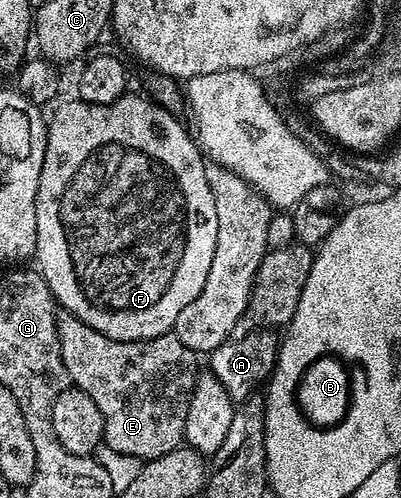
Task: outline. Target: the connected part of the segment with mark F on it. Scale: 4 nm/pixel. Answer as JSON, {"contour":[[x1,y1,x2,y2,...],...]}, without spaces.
{"contour":[[126,95,110,105,92,105,80,99,72,99,66,105,56,106,58,109,54,111,53,118,51,115,47,121,46,155,42,174,39,175,35,211,35,218,38,219,35,265,49,284,54,302,64,312,74,313,87,327,116,341,150,341,172,330,175,319,179,319,179,311,183,311,187,303,195,303,195,295,199,295,199,291,203,291,203,283,207,283,207,271,211,271,211,258,215,256,215,235,219,235,215,195,211,195,205,174,207,161,196,140,188,128,185,130,173,118,176,116,170,110,162,109,156,101,142,97]]}

